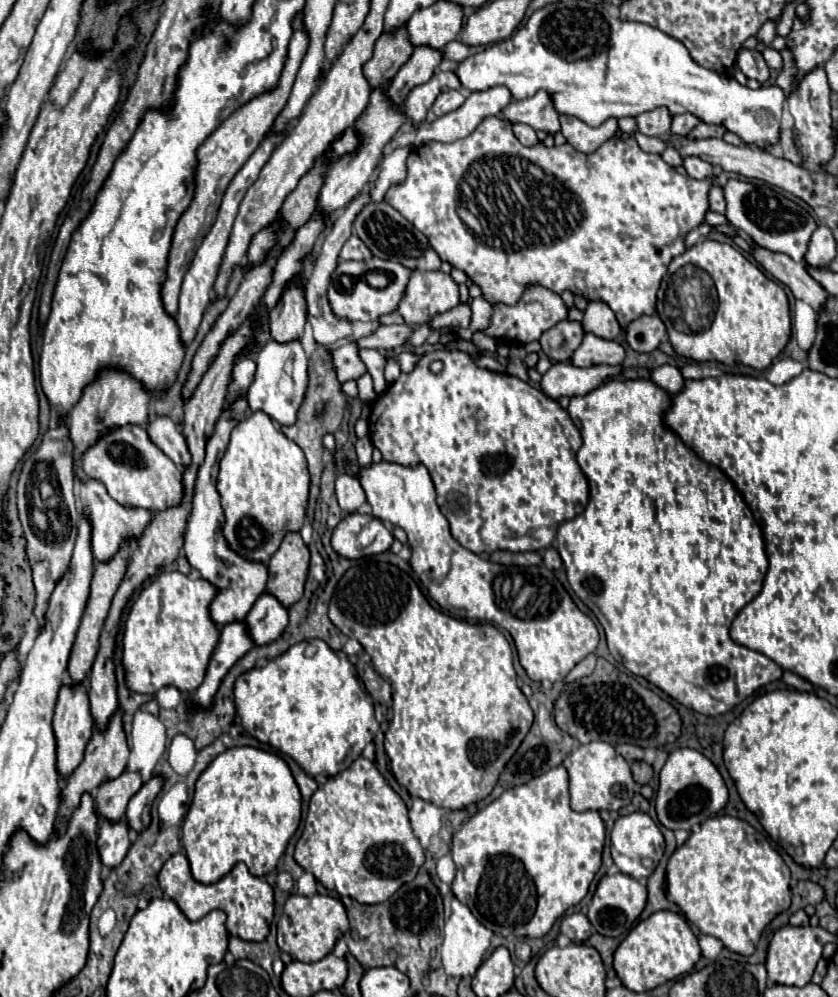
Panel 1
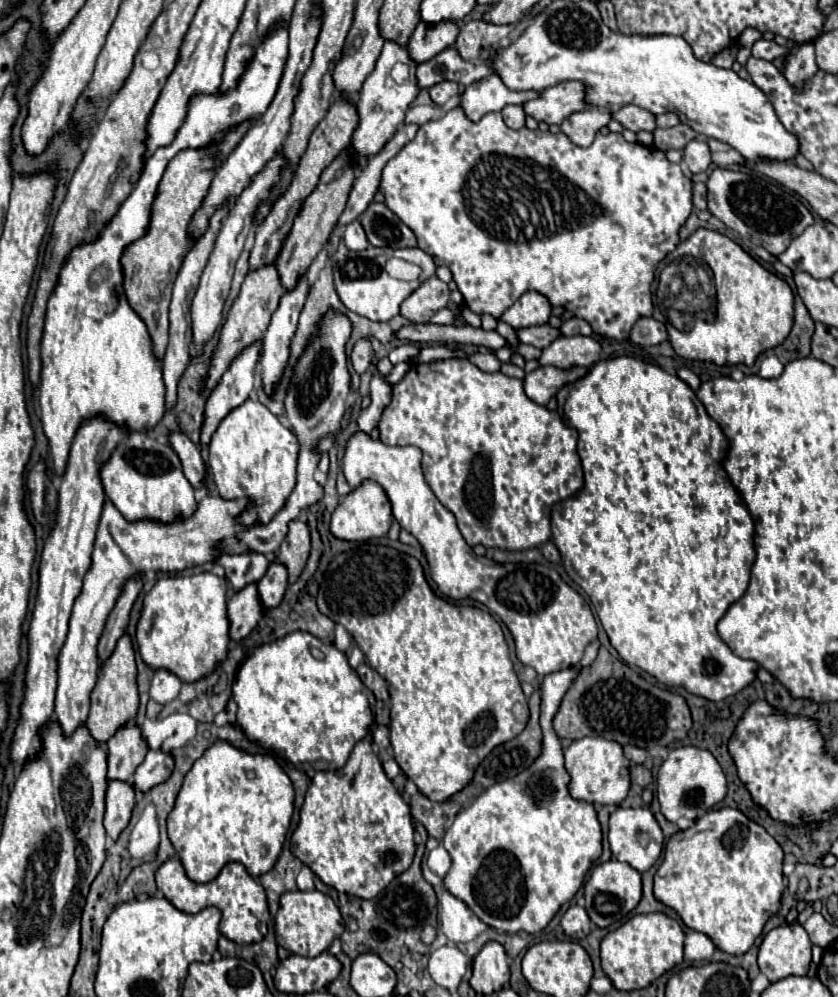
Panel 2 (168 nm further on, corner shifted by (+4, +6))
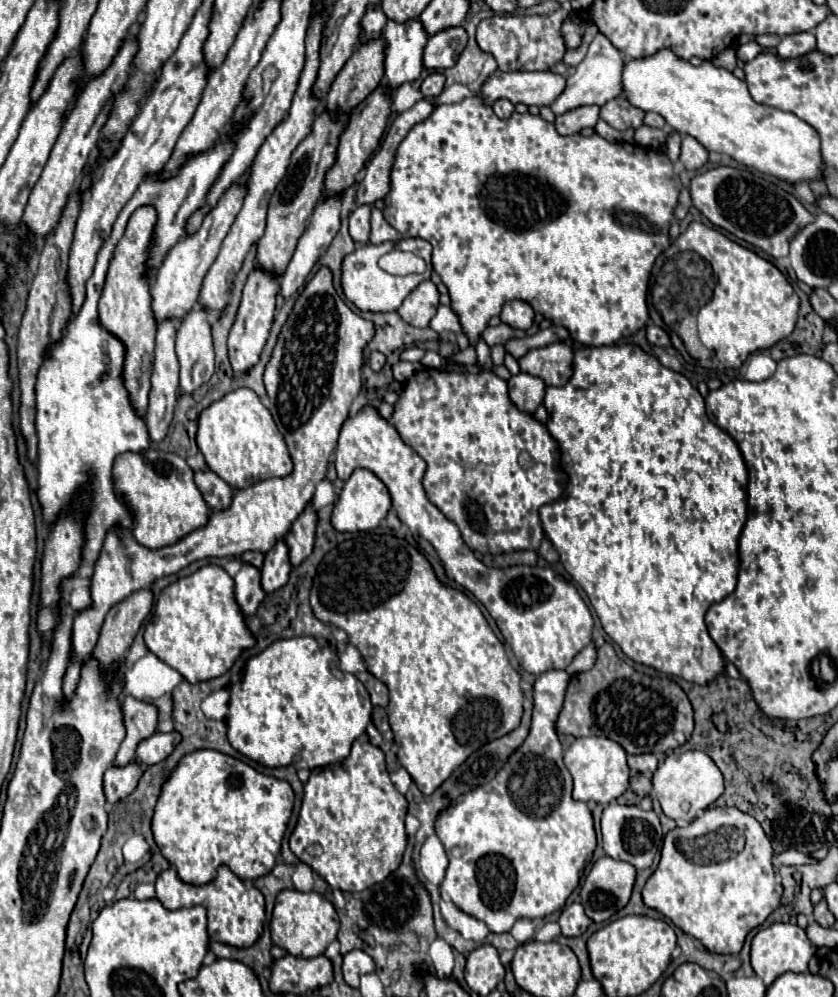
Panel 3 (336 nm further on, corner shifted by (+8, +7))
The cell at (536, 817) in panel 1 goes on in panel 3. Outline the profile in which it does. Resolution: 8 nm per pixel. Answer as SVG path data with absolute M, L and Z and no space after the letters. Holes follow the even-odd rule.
M548 671L534 683L534 715L526 741L512 753L504 769L480 789L464 793L436 819L436 835L442 841L450 865L440 885L444 901L452 901L464 913L484 921L492 933L506 933L516 919L546 917L564 907L570 893L580 883L580 871L590 863L596 849L592 813L586 803L572 799L572 777L562 761L562 745L556 735L556 717L562 709L570 675Z

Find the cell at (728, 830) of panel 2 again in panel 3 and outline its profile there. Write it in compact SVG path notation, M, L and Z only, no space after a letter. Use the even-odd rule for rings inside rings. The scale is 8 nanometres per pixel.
M736 807L706 809L704 815L694 819L688 827L676 827L668 831L660 855L662 859L658 869L650 875L642 891L644 903L660 911L684 933L702 941L702 945L712 953L740 953L746 935L754 927L760 927L780 905L782 885L778 883L772 867L772 843L766 837L762 825L752 815L742 813Z

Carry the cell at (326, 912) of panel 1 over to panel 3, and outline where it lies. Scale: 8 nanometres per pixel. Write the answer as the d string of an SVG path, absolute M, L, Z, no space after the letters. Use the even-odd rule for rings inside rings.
M286 889L278 895L276 907L270 920L271 939L274 945L286 949L296 957L318 957L336 939L340 921L334 905L320 893L300 893L296 889Z

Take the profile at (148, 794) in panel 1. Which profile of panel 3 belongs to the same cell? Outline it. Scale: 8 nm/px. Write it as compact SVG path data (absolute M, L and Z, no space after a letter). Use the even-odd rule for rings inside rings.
M156 731L152 737L144 739L138 745L136 761L142 767L152 767L156 763L162 763L174 751L174 747L178 743L180 743L180 735L176 731L172 731L172 733L158 733Z

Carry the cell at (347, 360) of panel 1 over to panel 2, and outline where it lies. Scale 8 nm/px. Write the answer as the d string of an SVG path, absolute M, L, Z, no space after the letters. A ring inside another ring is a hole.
M360 340L360 342L354 346L352 356L350 356L350 360L352 360L352 364L354 364L354 370L356 370L358 374L364 374L364 372L368 370L372 358L374 358L374 346L372 346L372 342L368 342L368 340Z

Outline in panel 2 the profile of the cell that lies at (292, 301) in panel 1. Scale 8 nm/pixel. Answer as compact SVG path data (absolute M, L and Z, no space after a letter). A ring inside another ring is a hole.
M344 148L332 160L332 164L320 174L316 190L306 198L300 214L294 220L294 226L292 226L290 234L288 234L284 246L282 246L282 252L280 252L278 260L276 260L276 268L280 272L282 286L286 290L290 290L296 284L298 276L304 274L310 268L310 264L314 262L314 258L318 256L322 246L328 242L330 232L336 226L336 222L338 222L340 214L344 212L346 202L348 202L348 194L352 190L352 182L356 178L356 170L358 170L358 166L348 166L348 148Z

